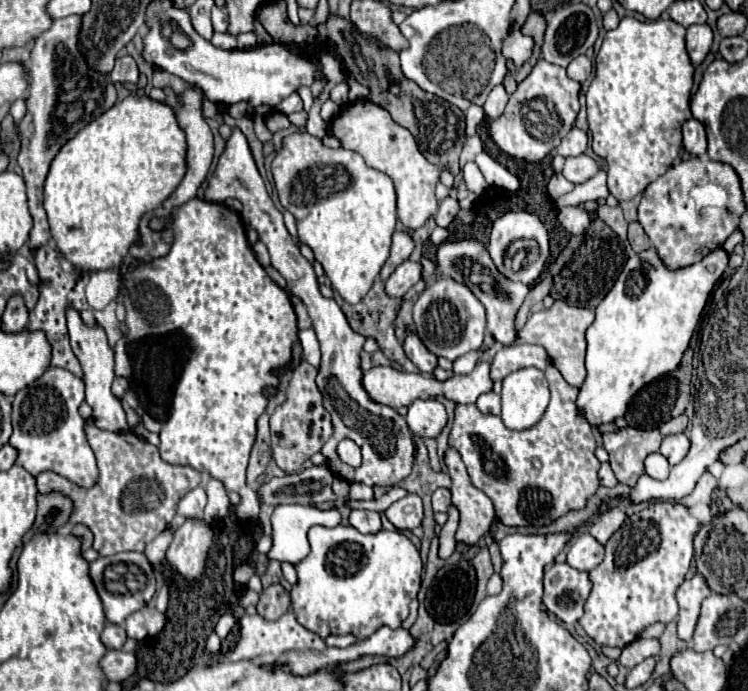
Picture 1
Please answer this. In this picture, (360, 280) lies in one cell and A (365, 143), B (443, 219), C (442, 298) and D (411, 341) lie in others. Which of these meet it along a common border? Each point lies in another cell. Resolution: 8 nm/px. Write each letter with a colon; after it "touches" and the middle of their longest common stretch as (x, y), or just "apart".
A: touches (381, 172)
B: apart
C: apart
D: apart

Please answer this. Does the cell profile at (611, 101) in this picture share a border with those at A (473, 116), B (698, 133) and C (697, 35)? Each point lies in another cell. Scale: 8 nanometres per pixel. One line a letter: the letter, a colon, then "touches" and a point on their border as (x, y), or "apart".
A: apart
B: touches (681, 131)
C: touches (686, 50)

